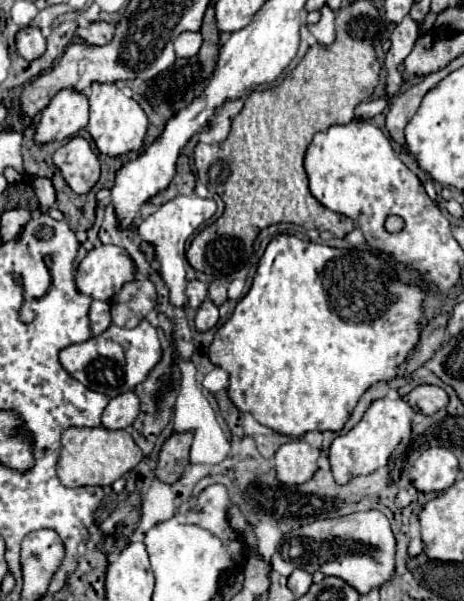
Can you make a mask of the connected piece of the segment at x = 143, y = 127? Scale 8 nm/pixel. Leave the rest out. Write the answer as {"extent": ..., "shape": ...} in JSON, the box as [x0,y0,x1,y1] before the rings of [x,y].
{"extent":[89,83,147,157],"shape":[[[93,83],[89,93],[89,135],[93,137],[97,149],[105,155],[117,157],[129,151],[137,151],[143,145],[143,137],[147,131],[147,115],[139,107],[139,103],[127,97],[113,83]]]}

